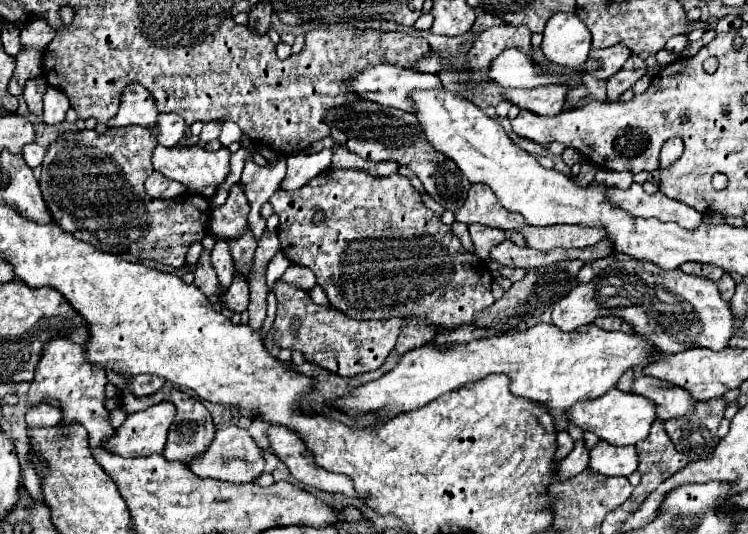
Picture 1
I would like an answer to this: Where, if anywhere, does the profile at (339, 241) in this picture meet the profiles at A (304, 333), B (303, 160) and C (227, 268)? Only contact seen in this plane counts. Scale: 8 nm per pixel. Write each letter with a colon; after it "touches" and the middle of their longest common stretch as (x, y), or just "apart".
A: touches (364, 319)
B: touches (307, 182)
C: apart

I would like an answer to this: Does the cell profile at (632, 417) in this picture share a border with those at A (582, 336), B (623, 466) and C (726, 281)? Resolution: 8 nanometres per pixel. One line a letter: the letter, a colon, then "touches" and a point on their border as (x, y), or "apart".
A: touches (592, 399)
B: touches (616, 445)
C: apart

